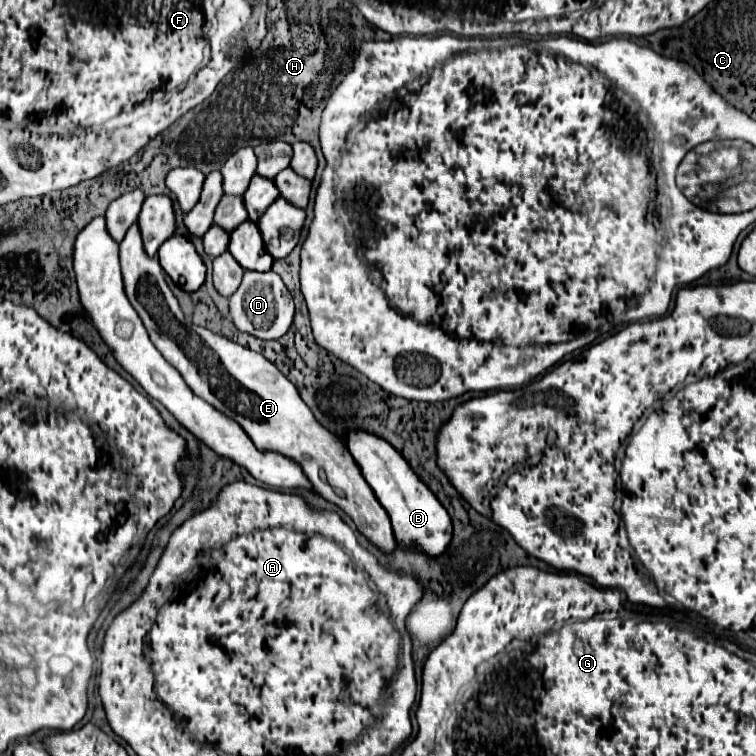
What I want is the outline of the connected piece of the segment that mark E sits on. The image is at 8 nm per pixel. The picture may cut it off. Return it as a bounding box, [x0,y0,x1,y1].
[120,224,394,552]

